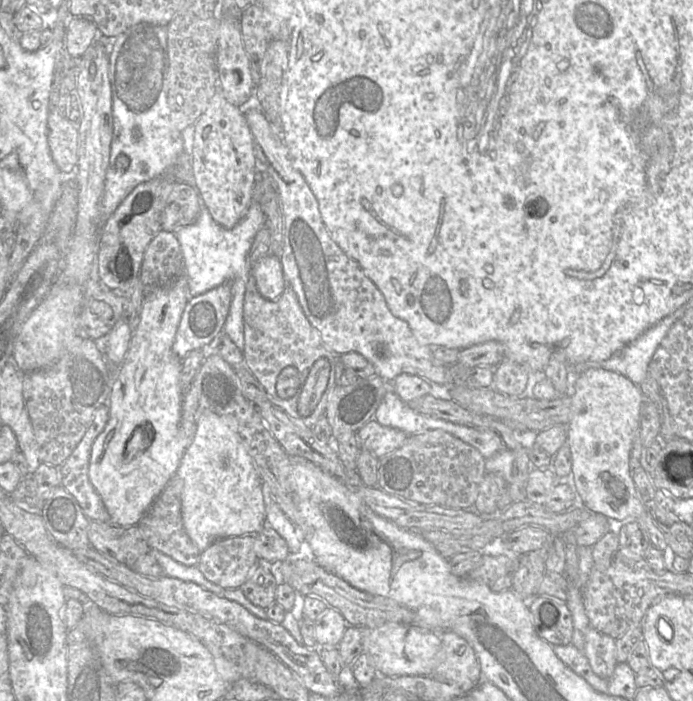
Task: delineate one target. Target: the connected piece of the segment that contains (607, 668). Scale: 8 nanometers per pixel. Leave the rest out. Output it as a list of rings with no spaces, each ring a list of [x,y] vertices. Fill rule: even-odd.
[[[588,626],[584,635],[583,653],[597,676],[609,678],[613,674],[618,663],[613,638]]]

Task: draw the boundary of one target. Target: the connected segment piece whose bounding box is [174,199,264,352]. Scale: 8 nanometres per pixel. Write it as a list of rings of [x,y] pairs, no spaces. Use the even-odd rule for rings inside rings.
[[[252,199],[245,215],[232,229],[224,229],[216,224],[208,210],[202,206],[197,221],[174,232],[182,255],[190,297],[201,295],[226,282],[231,284],[232,300],[229,313],[223,327],[223,334],[228,336],[237,348],[244,350],[243,305],[251,262],[248,254],[258,230],[264,224],[264,213],[258,200]]]

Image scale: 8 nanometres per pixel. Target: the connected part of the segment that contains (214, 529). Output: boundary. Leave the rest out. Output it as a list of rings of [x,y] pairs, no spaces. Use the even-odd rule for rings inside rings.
[[[203,411],[197,416],[194,438],[181,458],[176,475],[183,481],[183,527],[199,551],[204,551],[218,539],[255,535],[265,526],[261,480],[240,436],[226,425],[221,416],[210,411]]]

